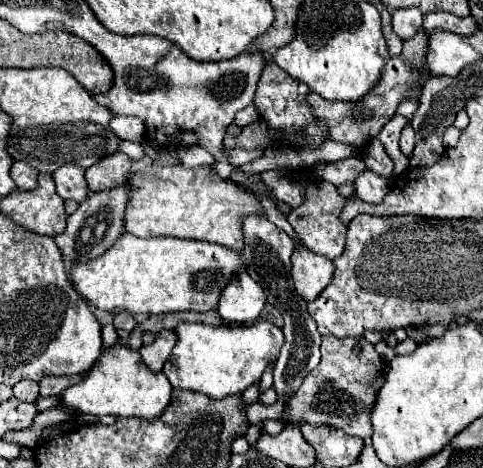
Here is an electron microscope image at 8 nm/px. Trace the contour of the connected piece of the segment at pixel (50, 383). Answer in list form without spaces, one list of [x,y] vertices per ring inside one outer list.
[[[58,376],[58,378],[42,378],[40,384],[40,396],[60,396],[68,386],[80,382],[82,376]]]

